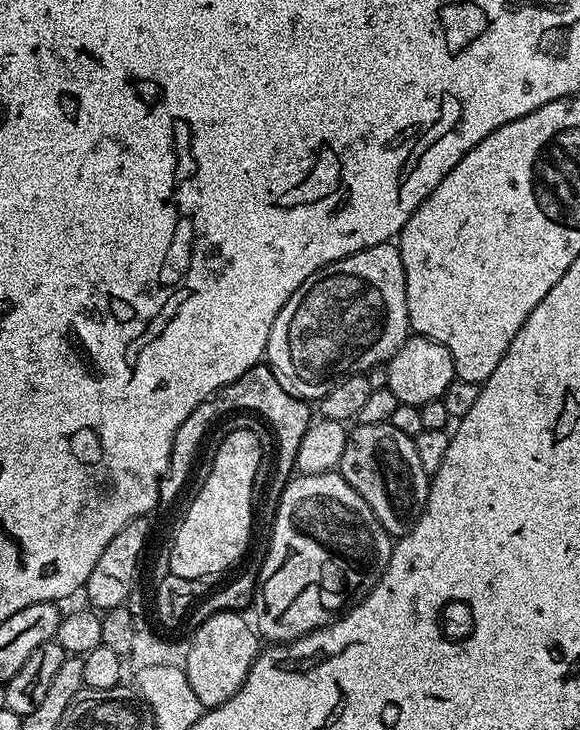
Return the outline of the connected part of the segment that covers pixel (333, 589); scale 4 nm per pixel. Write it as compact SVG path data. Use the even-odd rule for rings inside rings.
M339 471L296 474L283 488L280 505L276 508L276 521L272 524L272 536L268 540L268 553L256 580L254 601L254 627L272 644L286 644L316 628L323 628L330 618L347 609L357 598L367 596L386 570L394 543L393 537L378 522L374 510L366 506L366 498L362 498Z

